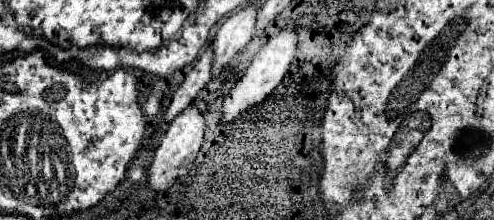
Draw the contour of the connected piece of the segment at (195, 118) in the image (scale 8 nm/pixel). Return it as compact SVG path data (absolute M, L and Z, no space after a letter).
M189 106L183 114L179 114L167 128L163 142L159 144L159 148L155 150L155 158L147 170L147 182L153 188L153 192L167 192L177 178L185 176L191 168L193 168L193 160L197 158L197 152L203 144L203 130L205 130L205 122L203 116L199 114L197 108Z

